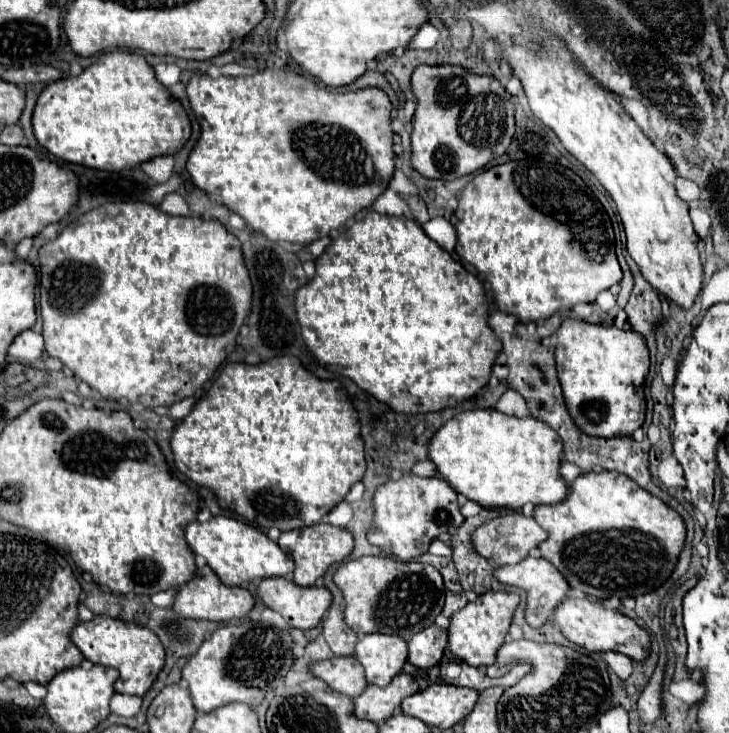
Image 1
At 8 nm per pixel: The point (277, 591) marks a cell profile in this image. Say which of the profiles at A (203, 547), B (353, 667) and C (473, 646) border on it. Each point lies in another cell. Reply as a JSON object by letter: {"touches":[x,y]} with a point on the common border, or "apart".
{"A":{"touches":[274,576]},"B":"apart","C":"apart"}

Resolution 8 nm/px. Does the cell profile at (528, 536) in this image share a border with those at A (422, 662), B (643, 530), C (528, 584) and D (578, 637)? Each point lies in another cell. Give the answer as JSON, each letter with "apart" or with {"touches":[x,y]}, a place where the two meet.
{"A":"apart","B":{"touches":[544,530]},"C":{"touches":[513,564]},"D":"apart"}

